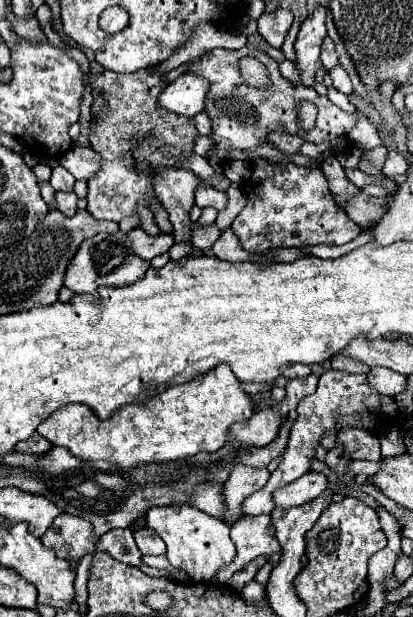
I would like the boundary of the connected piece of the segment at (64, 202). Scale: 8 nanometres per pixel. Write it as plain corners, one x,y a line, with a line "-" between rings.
59,191
55,193
55,205
61,213
65,213
67,217
75,215
77,211
77,195
71,191
71,193
65,193
65,191

